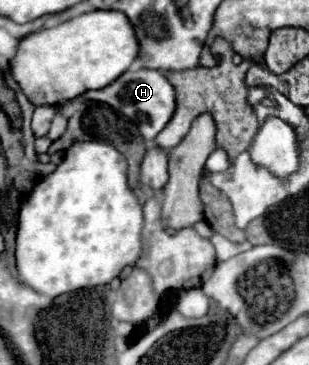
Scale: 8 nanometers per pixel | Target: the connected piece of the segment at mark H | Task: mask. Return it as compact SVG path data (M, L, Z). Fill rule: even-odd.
M141 68L141 70L135 70L135 72L127 70L109 86L101 88L101 90L89 90L89 92L81 94L79 98L75 98L75 102L85 102L85 100L105 102L111 108L123 112L139 128L139 132L143 134L145 140L153 140L165 128L165 124L171 120L171 116L175 112L175 90L173 90L173 86L167 82L163 72L149 70L149 68Z

